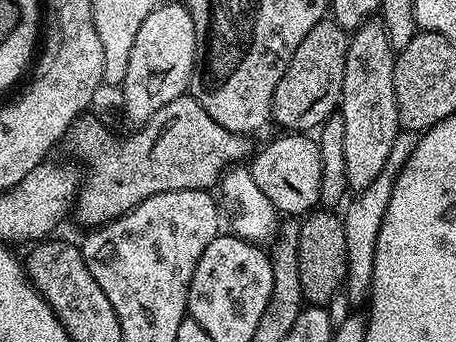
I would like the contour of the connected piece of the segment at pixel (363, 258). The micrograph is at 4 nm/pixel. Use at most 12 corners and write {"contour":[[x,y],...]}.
{"contour":[[402,132],[386,164],[342,214],[349,303],[369,297],[374,248],[396,177],[417,135]]}

